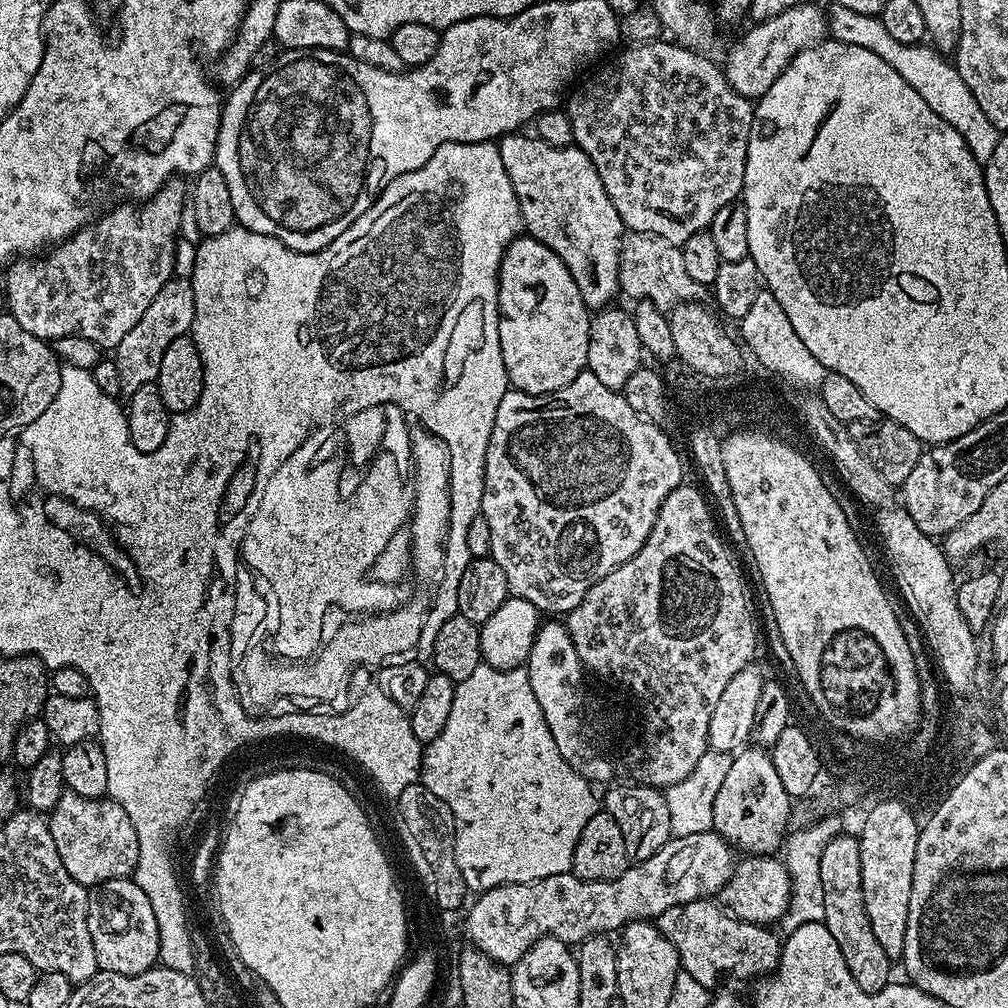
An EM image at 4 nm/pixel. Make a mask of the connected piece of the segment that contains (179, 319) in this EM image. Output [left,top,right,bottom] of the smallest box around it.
[114,278,194,397]

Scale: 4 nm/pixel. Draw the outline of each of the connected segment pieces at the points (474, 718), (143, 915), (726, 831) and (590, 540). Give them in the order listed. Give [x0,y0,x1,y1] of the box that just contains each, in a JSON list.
[[420,662,598,894],[88,879,160,976],[714,746,793,856],[479,370,685,614]]

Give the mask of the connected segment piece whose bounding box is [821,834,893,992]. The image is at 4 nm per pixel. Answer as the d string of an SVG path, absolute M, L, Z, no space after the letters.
M839 834L826 846L822 853L821 878L823 901L825 902L824 925L834 934L834 942L846 958L846 966L854 977L854 982L864 992L883 992L893 961L889 960L886 950L874 938L870 918L866 918L866 902L862 902L862 858L860 841L855 835Z

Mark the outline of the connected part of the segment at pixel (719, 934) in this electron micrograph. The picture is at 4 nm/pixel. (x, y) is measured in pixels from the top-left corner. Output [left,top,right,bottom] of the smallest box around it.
[654,899,782,990]

